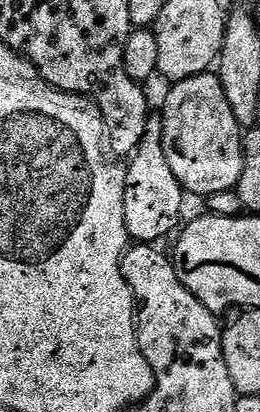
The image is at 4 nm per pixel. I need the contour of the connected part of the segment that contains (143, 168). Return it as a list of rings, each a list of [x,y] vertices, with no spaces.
[[[150,115],[146,122],[146,132],[128,163],[129,168],[127,167],[125,172],[124,224],[127,226],[129,237],[136,243],[161,242],[157,240],[178,229],[181,207],[185,204],[187,193],[175,178],[171,162],[167,162],[160,115]]]

